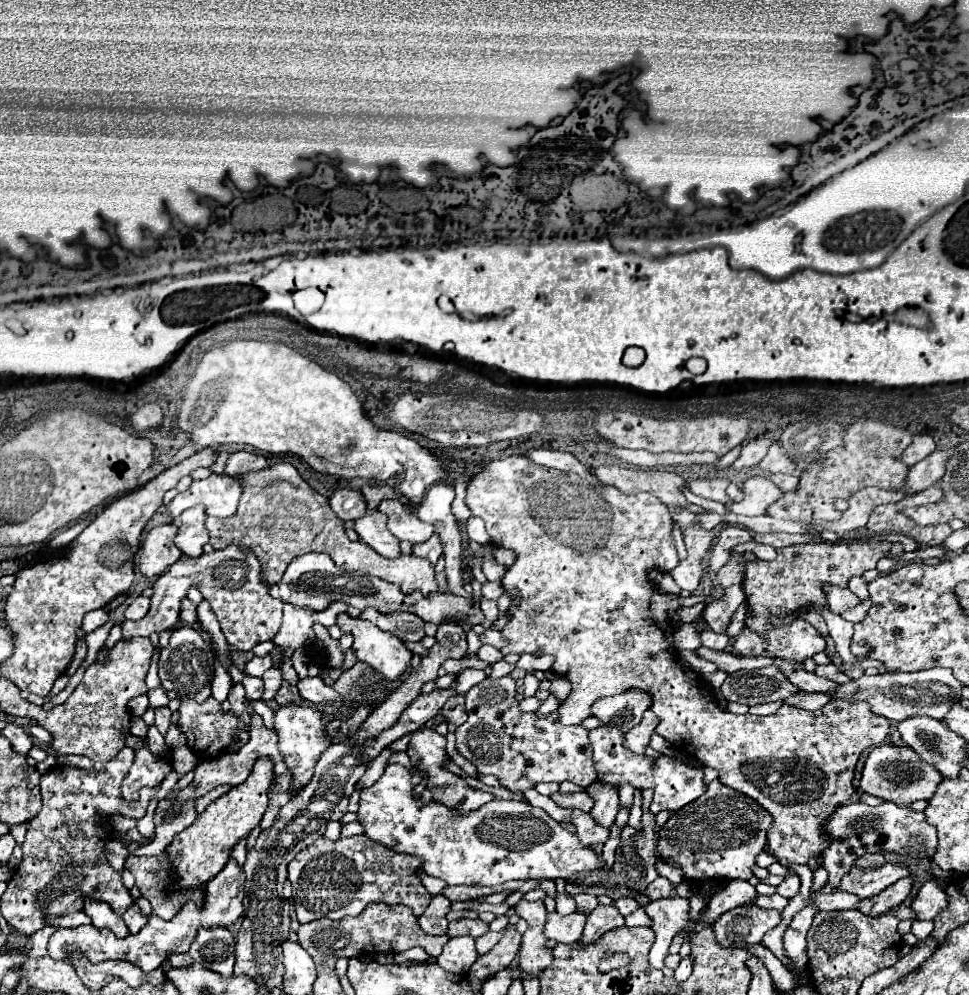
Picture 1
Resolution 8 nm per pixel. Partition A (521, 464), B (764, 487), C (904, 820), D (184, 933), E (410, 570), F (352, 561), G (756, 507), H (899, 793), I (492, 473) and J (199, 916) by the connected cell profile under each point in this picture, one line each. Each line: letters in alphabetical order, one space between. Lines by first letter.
A I
B G
C
D J
E F
H

